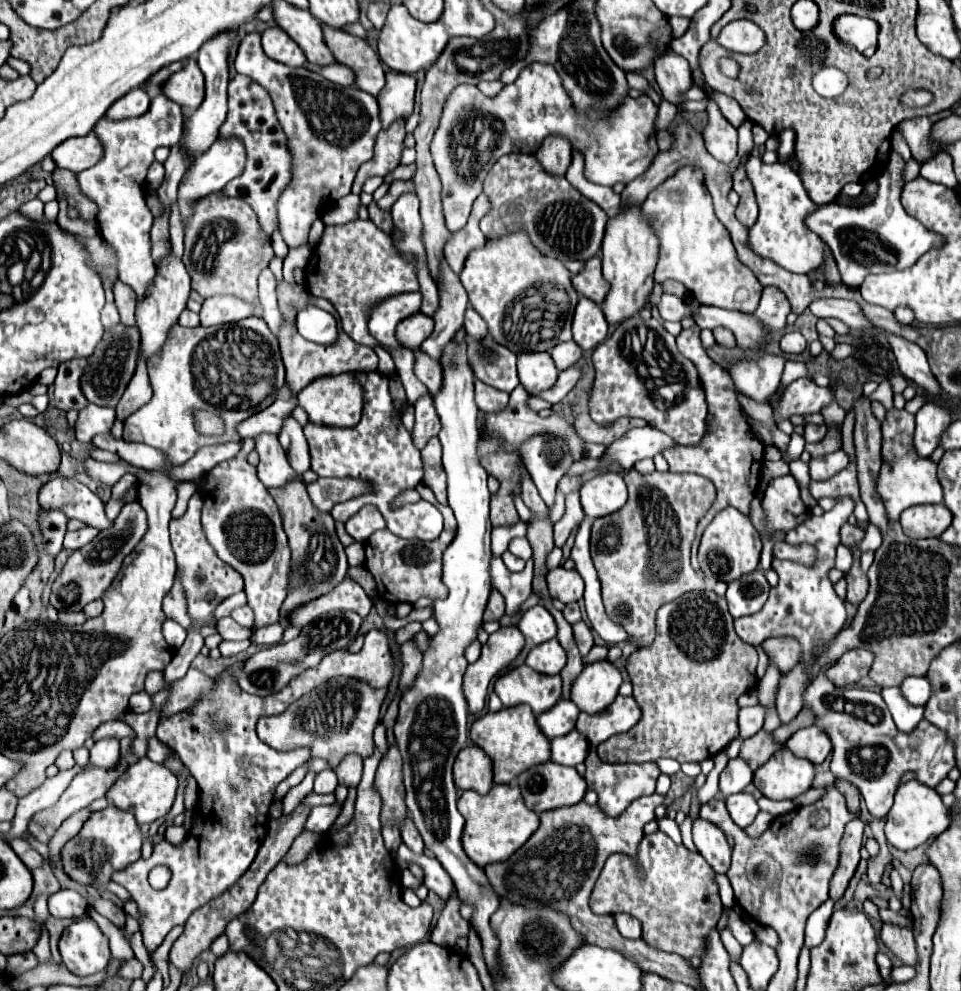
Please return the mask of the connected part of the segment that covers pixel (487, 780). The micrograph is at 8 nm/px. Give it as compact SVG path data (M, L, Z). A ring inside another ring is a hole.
M477 745L465 747L453 765L455 785L463 791L473 789L485 795L493 787L493 761L491 757Z

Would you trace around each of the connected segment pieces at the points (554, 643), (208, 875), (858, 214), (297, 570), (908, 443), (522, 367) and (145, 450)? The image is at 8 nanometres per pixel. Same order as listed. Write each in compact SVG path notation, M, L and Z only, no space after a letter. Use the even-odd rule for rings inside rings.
M551 639L551 641L545 641L543 645L533 647L525 663L533 671L539 671L545 675L559 675L567 663L567 655L565 655L565 649L559 645L559 641Z
M371 629L365 635L365 645L359 653L329 653L317 667L307 669L277 695L257 697L241 691L235 683L235 671L237 665L223 679L217 677L217 689L209 699L199 701L193 709L161 719L157 727L157 737L177 751L199 785L199 811L195 811L195 825L189 831L187 841L181 847L169 843L155 845L149 859L139 859L111 875L111 879L123 885L139 905L139 925L149 953L163 943L165 935L175 925L183 925L195 909L225 893L225 889L237 883L237 879L249 869L267 833L269 805L273 803L275 787L309 761L307 749L281 753L265 745L255 733L257 719L283 713L301 695L337 675L367 681L371 687L385 687L393 679L395 665L387 633ZM155 865L169 865L173 871L173 877L163 891L155 891L147 881L147 875Z
M892 150L887 171L883 171L883 175L877 179L877 199L871 205L849 209L839 203L827 203L819 205L805 219L807 229L819 235L829 245L837 261L841 279L849 287L859 287L867 273L893 273L909 269L923 253L927 253L937 243L937 235L929 233L923 223L907 215L901 205L904 167L903 159Z
M289 483L289 487L273 489L269 491L281 511L283 527L289 537L289 549L291 549L291 579L289 579L289 591L287 599L281 607L281 623L289 625L289 615L293 611L323 593L329 593L337 583L345 579L347 573L347 557L343 551L343 545L335 533L335 521L329 513L321 513L313 507L303 483Z
M887 411L887 417L881 425L883 429L883 449L881 455L885 457L885 465L881 467L877 479L877 491L883 497L887 507L889 519L899 519L901 511L913 505L925 503L941 503L943 501L943 487L937 481L937 465L931 459L921 459L913 451L913 431L915 431L915 417L907 411Z
M519 353L517 357L517 371L519 381L527 389L529 395L549 389L557 381L557 367L551 355L545 353Z
M111 433L95 435L93 443L99 449L107 449L117 453L121 459L129 461L131 465L139 465L143 469L163 469L165 467L165 453L155 447L147 447L143 443L127 443L125 439L115 439Z

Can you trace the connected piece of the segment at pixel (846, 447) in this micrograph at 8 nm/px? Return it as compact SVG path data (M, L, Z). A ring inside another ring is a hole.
M849 409L849 411L847 411L847 417L845 417L845 421L843 421L842 449L848 454L850 461L855 457L853 423L855 423L855 411L853 411L853 409Z

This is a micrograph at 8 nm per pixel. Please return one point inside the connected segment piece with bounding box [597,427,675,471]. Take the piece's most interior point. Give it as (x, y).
(638, 444)

